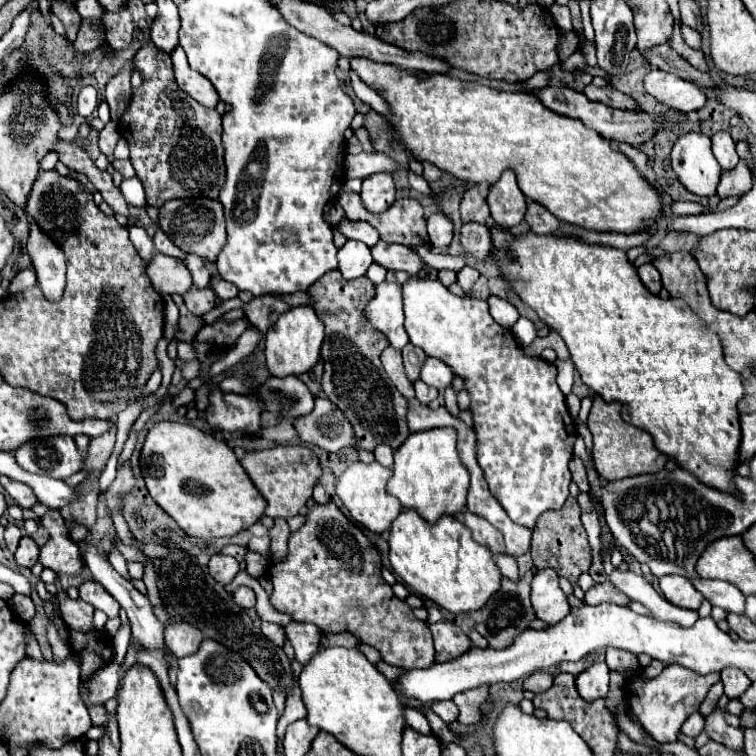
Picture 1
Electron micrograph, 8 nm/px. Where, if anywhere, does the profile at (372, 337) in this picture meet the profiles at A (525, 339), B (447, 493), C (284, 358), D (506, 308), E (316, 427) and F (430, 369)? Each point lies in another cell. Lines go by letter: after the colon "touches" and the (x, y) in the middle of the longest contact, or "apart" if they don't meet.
A: apart
B: touches (402, 443)
C: touches (323, 330)
D: apart
E: touches (344, 415)
F: apart

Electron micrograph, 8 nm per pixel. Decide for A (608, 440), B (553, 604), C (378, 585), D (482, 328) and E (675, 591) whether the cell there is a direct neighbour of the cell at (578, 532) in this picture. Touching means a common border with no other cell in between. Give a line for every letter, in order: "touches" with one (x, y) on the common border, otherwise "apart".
A: apart
B: touches (551, 567)
C: apart
D: touches (551, 510)
E: apart

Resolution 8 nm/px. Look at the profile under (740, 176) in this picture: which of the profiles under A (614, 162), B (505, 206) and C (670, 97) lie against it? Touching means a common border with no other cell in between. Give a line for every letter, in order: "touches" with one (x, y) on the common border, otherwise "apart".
A: apart
B: apart
C: apart

